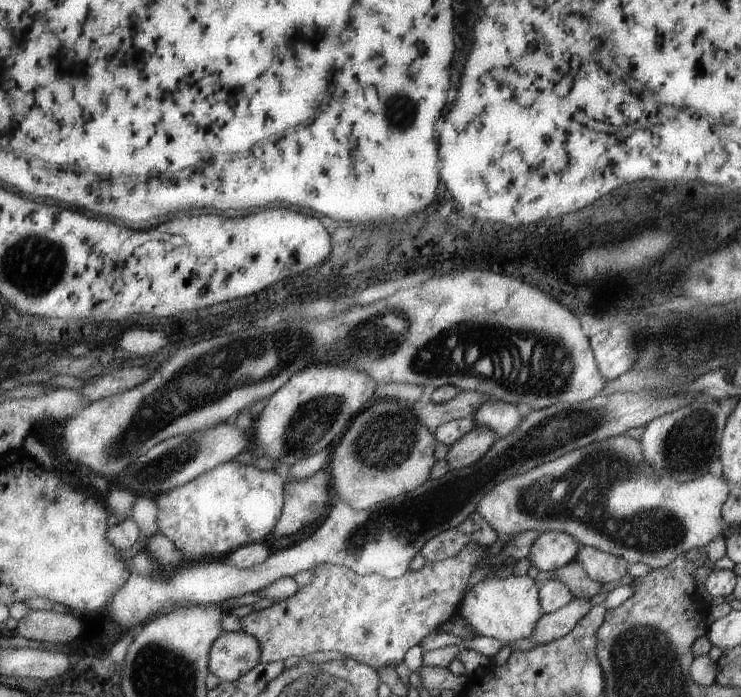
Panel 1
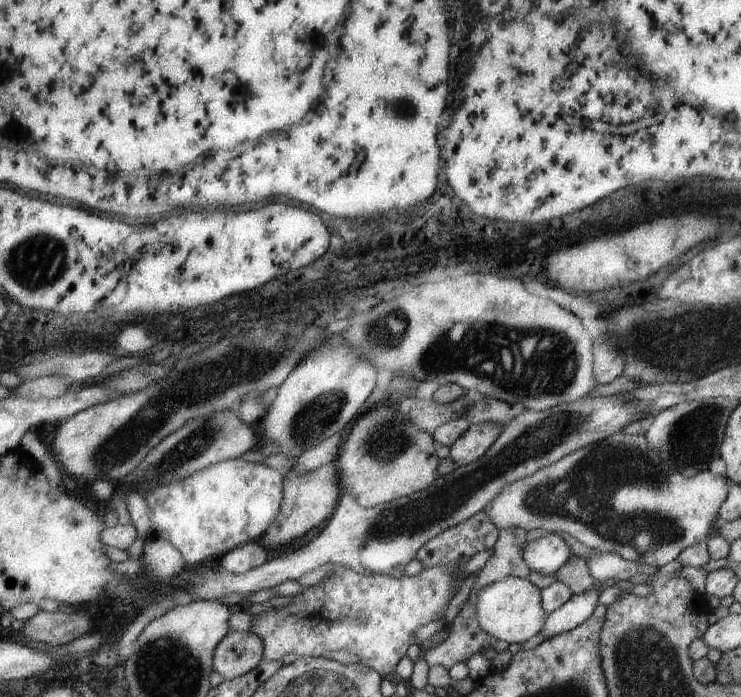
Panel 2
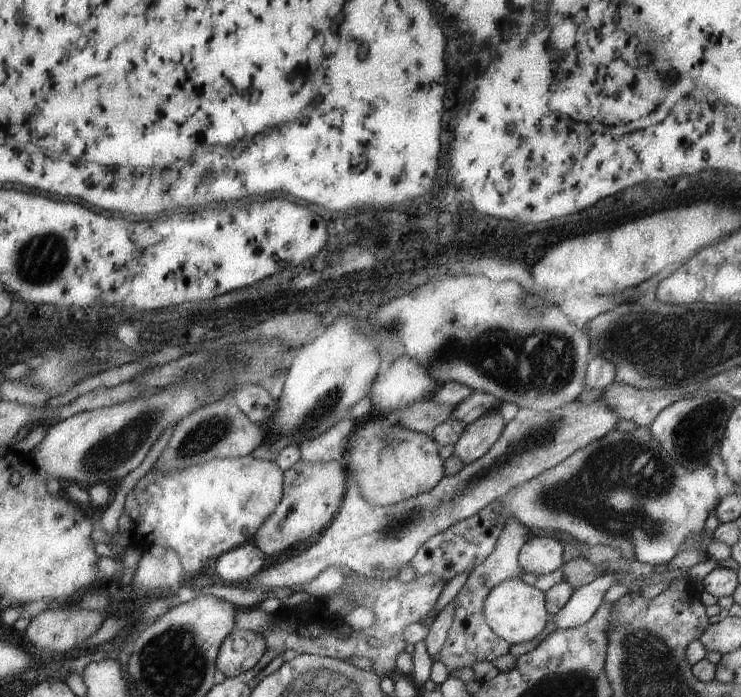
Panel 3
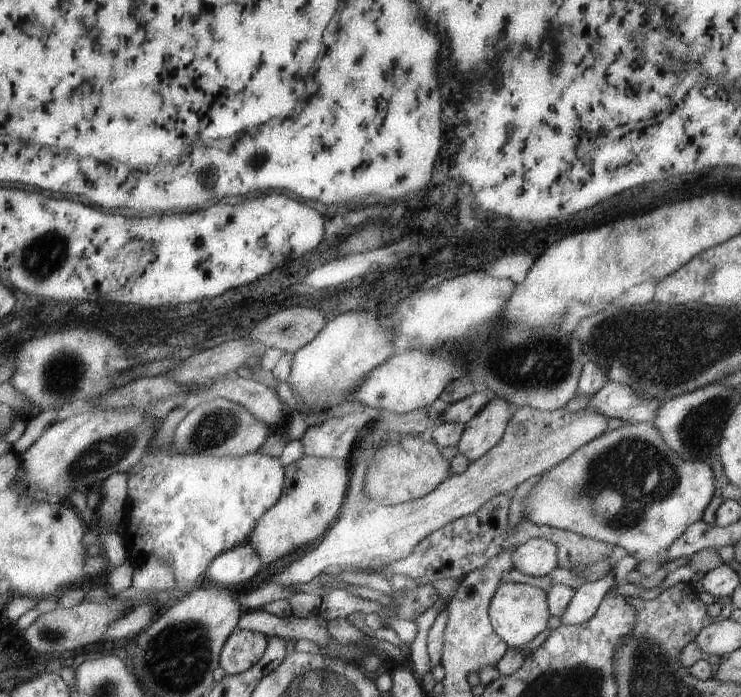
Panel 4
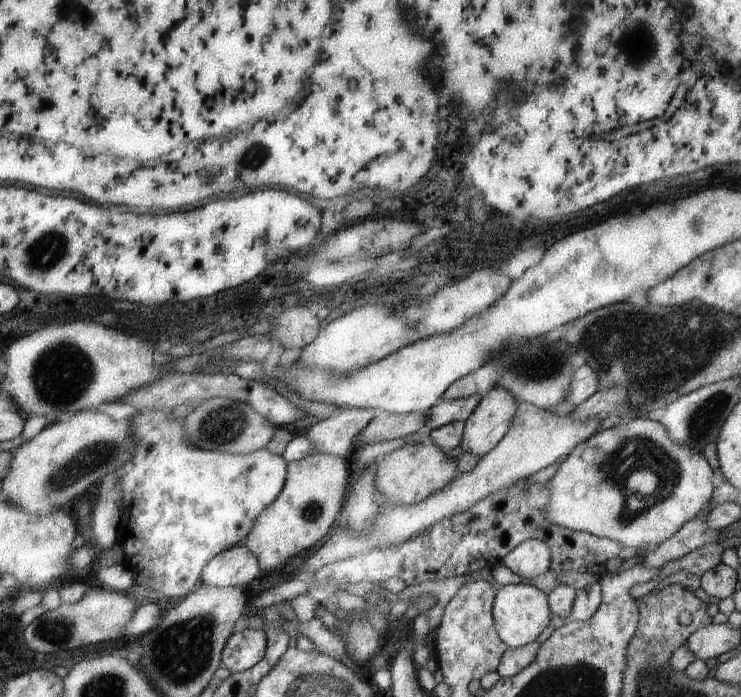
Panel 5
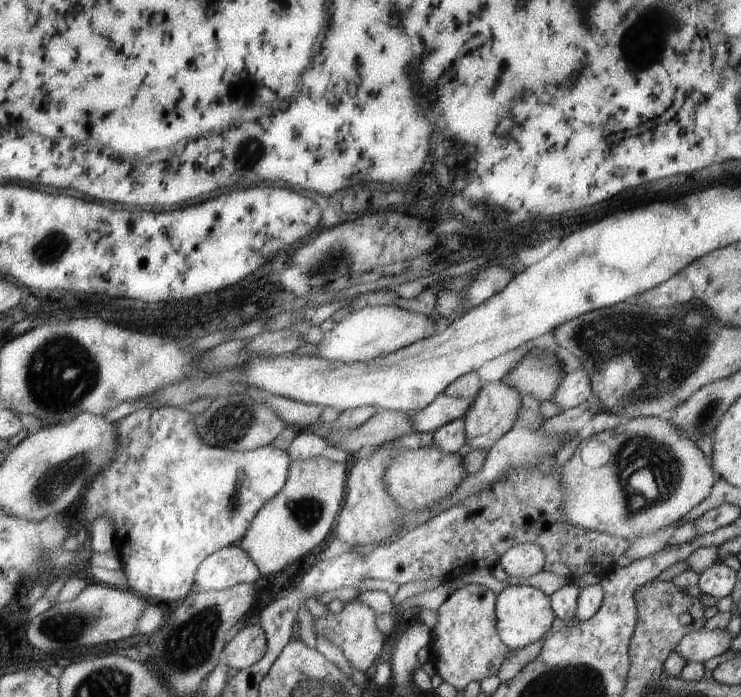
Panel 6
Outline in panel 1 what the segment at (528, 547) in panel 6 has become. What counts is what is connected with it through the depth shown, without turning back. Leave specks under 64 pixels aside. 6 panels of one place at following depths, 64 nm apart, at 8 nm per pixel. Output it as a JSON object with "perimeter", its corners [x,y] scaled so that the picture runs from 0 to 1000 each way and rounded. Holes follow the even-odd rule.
{"perimeter":[[[733,762],[719,776],[711,803],[726,818],[744,821],[777,801],[781,780],[757,762]]]}

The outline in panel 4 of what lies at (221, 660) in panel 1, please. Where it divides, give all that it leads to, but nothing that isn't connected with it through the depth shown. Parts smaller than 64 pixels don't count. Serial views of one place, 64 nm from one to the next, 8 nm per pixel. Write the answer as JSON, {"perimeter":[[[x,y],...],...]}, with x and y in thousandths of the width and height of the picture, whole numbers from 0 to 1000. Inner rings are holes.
{"perimeter":[[[314,902],[296,937],[294,956],[316,968],[341,956],[359,931],[360,914],[333,902]]]}

